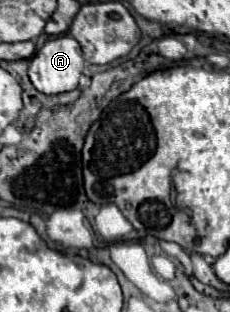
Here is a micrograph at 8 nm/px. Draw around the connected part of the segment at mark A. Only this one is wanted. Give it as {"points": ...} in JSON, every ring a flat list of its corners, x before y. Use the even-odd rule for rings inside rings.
{"points":[[61,35,45,43,29,63,33,87,45,95,73,91,79,85,85,59,81,45,71,35]]}

